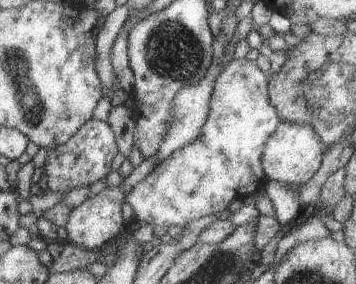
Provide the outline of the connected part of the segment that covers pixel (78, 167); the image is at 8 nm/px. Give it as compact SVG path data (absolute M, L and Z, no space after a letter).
M90 120L65 144L48 149L44 172L48 178L48 190L65 195L73 188L85 188L105 178L111 172L111 162L118 153L113 129L107 121Z

